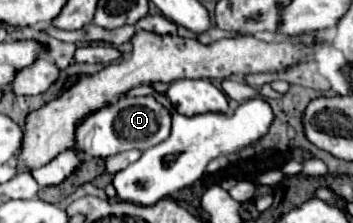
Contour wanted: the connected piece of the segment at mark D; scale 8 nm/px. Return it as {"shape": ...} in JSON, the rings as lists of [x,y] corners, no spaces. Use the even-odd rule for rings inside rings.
{"shape":[[[153,96],[119,98],[93,114],[85,116],[75,124],[75,146],[73,150],[85,152],[93,158],[107,158],[125,150],[147,150],[163,142],[171,132],[171,112],[161,106]]]}

